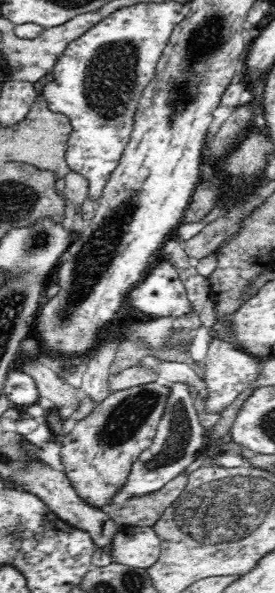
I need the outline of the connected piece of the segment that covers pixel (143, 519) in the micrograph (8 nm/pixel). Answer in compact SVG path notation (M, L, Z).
M180 474L176 479L168 482L156 493L146 494L144 497L117 500L106 509L117 525L131 525L137 527L154 527L162 514L174 503L183 492L188 477Z

